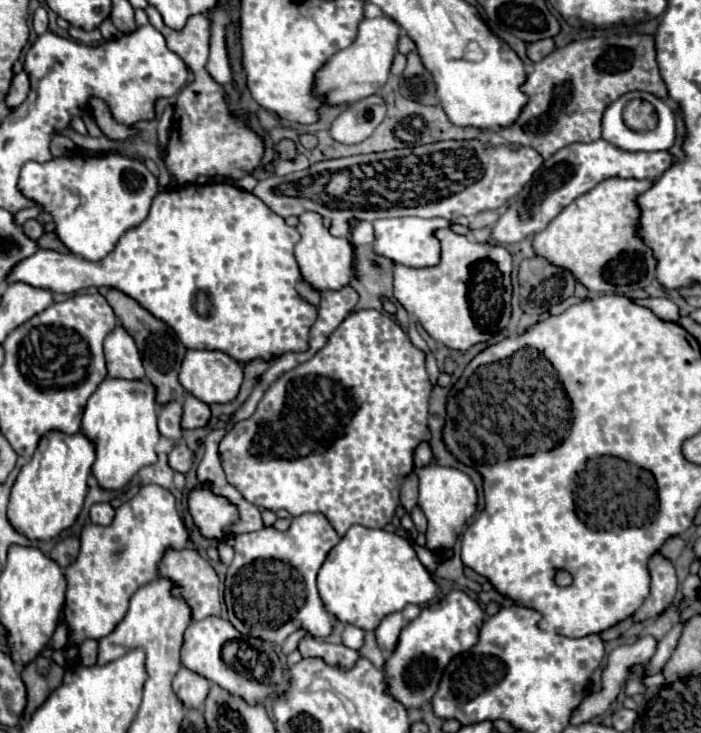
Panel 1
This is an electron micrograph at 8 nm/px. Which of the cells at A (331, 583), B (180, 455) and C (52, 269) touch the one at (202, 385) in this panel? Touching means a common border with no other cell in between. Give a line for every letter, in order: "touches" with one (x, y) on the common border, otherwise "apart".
A: apart
B: apart
C: touches (221, 351)

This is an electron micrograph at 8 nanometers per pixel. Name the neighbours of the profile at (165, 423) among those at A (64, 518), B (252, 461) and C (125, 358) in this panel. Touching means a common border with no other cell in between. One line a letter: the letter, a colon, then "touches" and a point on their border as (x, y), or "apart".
A: apart
B: apart
C: apart

